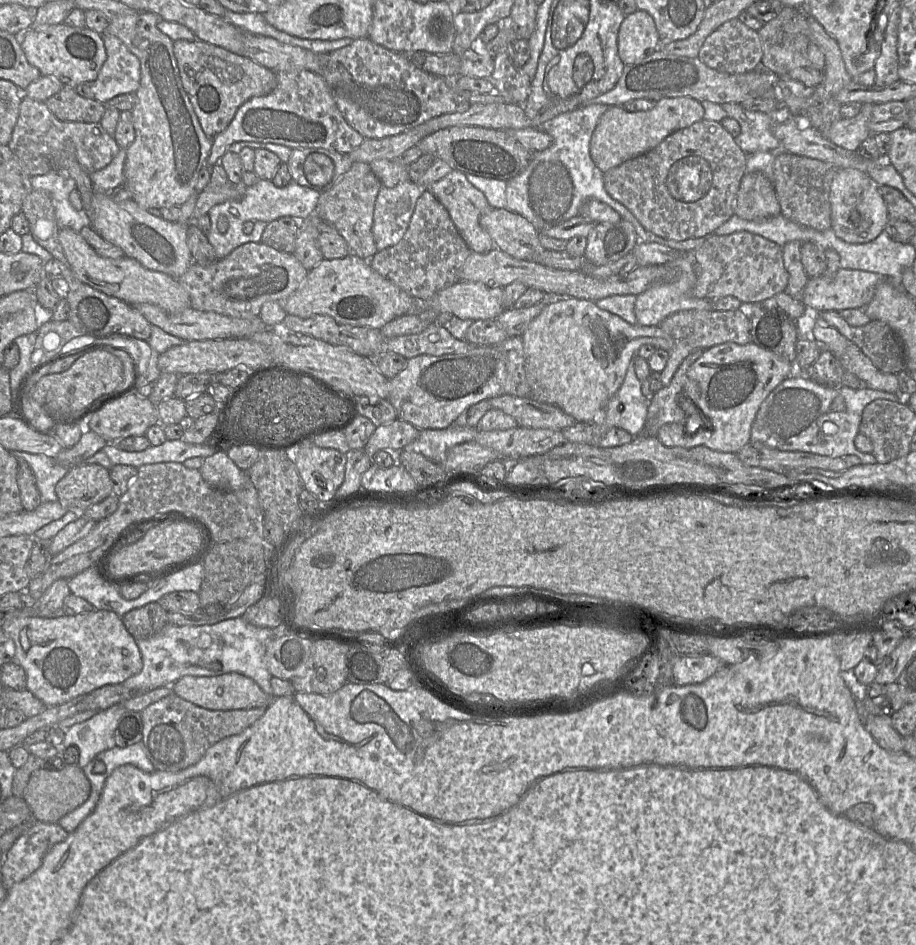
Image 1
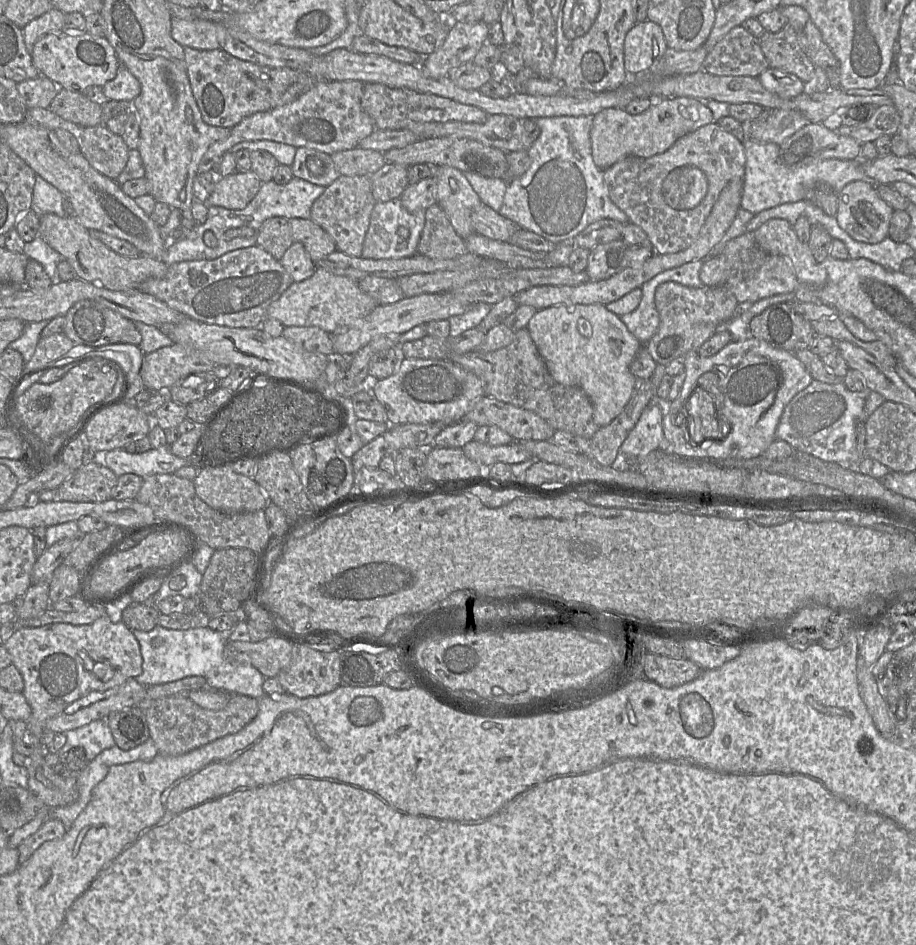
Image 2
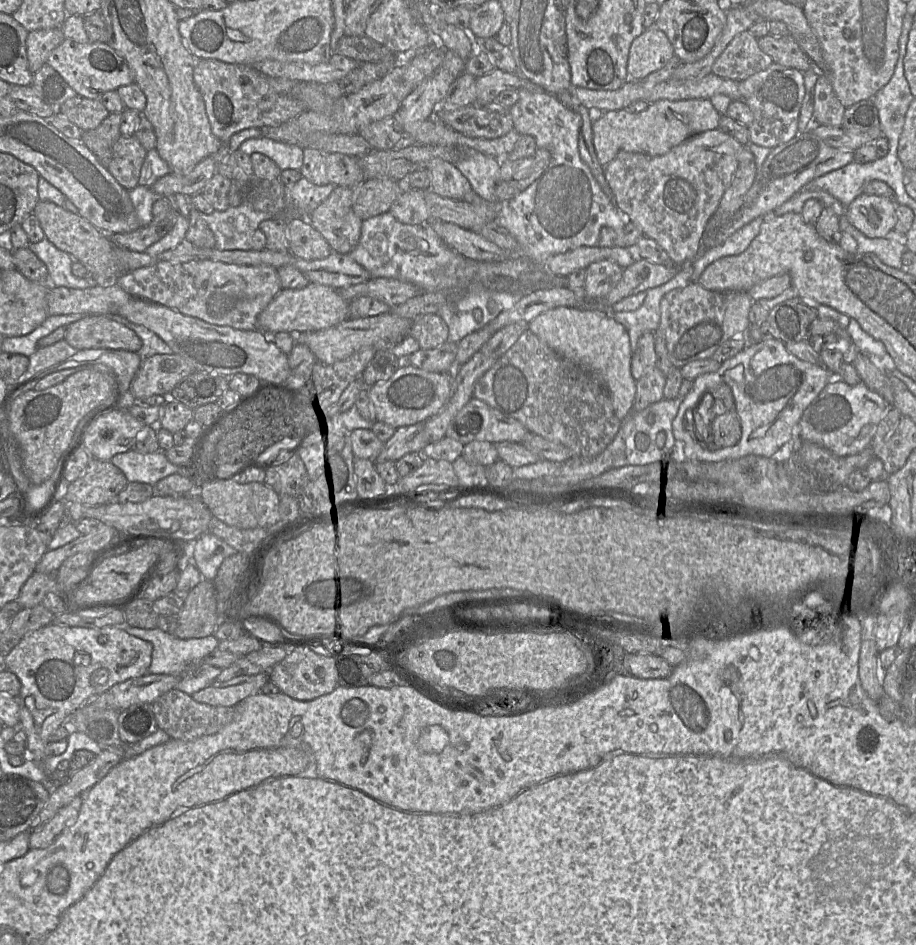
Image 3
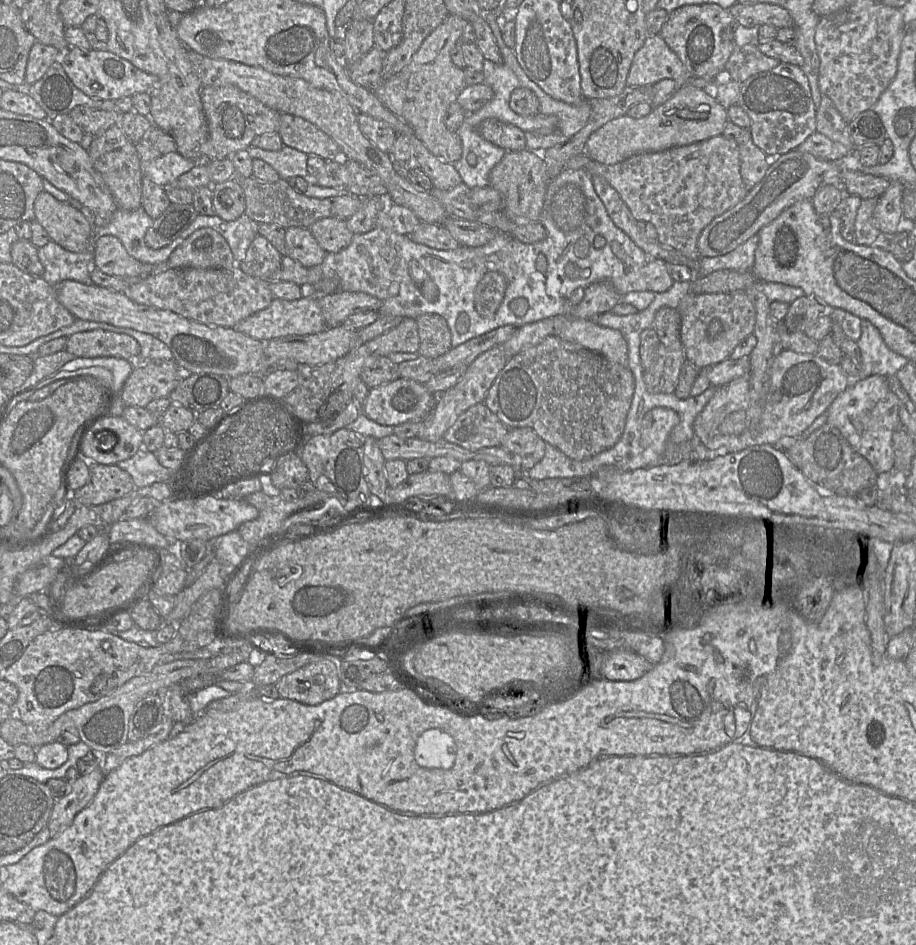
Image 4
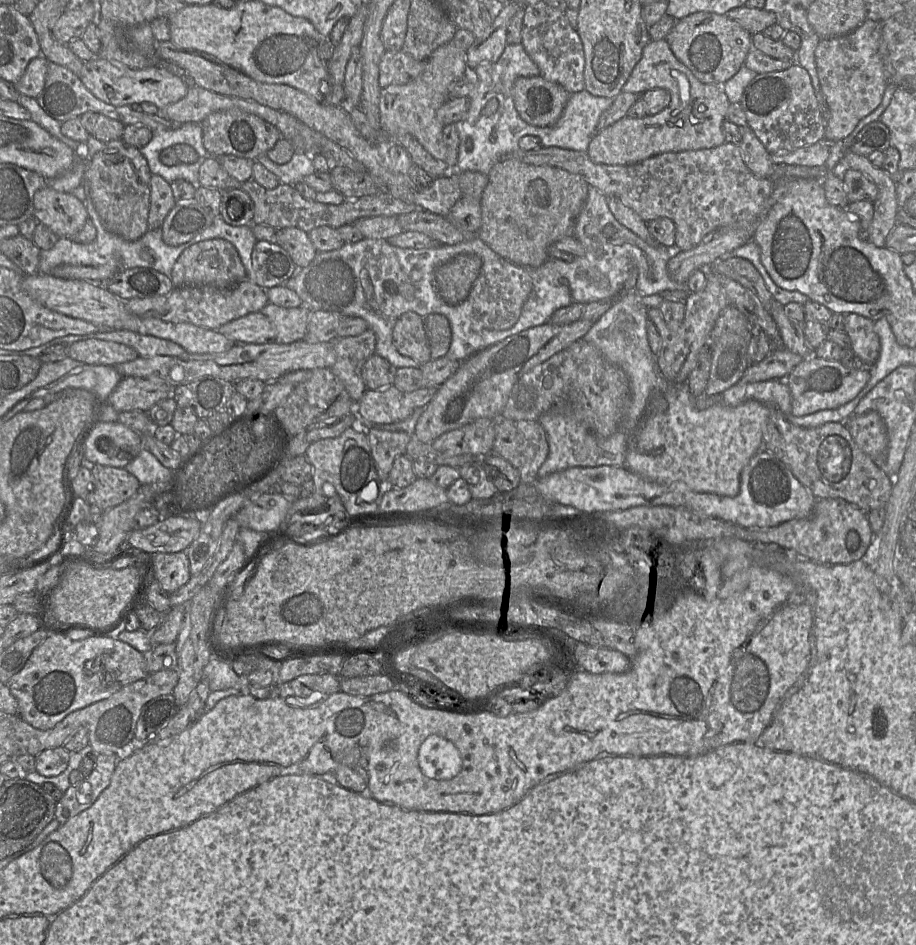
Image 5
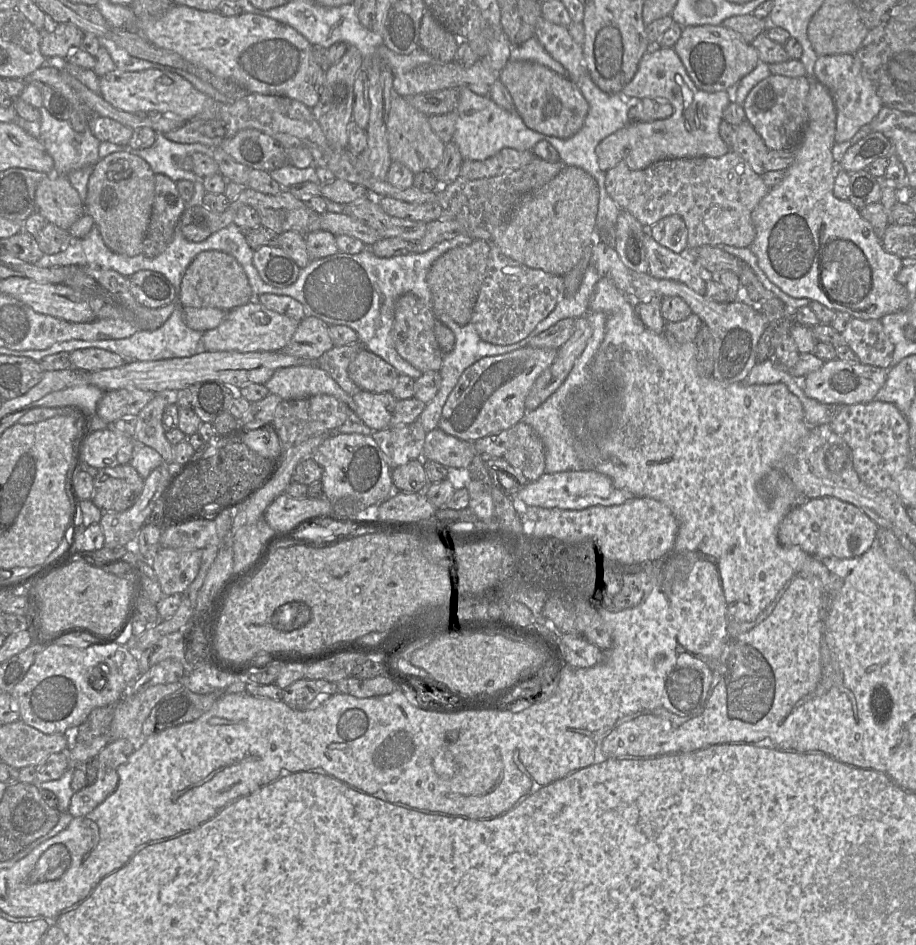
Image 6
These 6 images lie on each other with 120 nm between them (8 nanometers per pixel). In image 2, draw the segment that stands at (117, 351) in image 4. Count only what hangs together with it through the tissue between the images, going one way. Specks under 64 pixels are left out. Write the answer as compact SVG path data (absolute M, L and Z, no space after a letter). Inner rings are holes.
M94 300L76 302L65 318L64 333L76 346L117 343L139 346L142 342L142 335L132 320Z

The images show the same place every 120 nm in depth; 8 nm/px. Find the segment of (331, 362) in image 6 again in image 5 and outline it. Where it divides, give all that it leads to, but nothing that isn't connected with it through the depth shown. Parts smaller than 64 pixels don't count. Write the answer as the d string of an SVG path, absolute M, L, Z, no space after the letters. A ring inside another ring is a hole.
M371 329L358 336L334 341L336 361L330 369L355 403L367 390L362 378L362 366L375 353L375 343L376 336Z

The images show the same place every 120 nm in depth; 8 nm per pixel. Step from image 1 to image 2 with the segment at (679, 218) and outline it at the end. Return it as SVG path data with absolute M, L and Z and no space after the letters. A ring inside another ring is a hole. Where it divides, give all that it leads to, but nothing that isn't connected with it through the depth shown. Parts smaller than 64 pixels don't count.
M712 122L697 130L690 132L679 138L669 149L665 152L656 154L648 158L641 158L636 156L627 156L617 161L615 164L603 171L604 182L608 190L611 201L621 209L628 217L629 222L640 227L646 234L651 243L651 247L655 254L666 255L677 253L687 249L698 237L701 228L705 224L708 216L710 215L713 206L717 202L722 190L733 180L744 180L746 165L746 155L744 144L734 137L729 132L722 129L717 122Z

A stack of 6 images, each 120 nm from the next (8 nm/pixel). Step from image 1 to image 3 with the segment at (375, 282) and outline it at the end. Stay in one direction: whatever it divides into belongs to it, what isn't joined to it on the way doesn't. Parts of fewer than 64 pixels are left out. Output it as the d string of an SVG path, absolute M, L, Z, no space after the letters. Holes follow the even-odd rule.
M309 283L302 289L282 289L279 294L257 317L257 329L267 335L274 335L278 332L299 334L312 332L334 327L349 319L350 302L346 301L339 290L318 283Z

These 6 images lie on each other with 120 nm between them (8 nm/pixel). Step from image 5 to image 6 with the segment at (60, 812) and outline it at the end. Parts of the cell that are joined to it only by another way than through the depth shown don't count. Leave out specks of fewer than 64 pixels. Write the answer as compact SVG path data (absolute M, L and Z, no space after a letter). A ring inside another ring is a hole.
M119 739L109 742L97 755L97 777L93 784L73 793L67 812L77 818L94 810L117 788L117 769L133 753L138 742Z

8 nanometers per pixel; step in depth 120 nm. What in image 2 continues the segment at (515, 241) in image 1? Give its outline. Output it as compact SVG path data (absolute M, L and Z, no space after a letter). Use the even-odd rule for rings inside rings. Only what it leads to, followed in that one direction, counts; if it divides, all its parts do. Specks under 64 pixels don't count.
M481 204L471 215L474 232L492 240L508 242L519 226L486 204Z

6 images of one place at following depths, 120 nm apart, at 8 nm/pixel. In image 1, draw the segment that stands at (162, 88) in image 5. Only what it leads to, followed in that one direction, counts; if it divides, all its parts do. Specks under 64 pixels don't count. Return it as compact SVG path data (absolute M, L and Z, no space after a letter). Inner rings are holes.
M65 23L50 25L42 30L21 30L14 35L27 61L39 69L41 75L57 79L71 88L96 80L107 54L102 35L87 27L71 27Z

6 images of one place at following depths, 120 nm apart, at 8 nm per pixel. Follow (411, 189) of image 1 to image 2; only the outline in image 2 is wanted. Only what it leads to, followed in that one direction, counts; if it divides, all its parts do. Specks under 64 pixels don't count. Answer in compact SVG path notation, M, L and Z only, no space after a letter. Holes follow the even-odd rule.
M400 198L377 202L370 216L370 224L365 236L361 258L365 259L402 259L417 254L421 233L425 225L425 211L407 211Z

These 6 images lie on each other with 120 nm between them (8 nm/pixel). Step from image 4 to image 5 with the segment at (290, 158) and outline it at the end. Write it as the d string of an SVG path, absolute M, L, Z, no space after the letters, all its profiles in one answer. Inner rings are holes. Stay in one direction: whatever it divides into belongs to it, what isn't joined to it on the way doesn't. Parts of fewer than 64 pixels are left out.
M295 151L291 160L286 164L276 164L267 155L259 156L257 161L273 173L280 183L292 186L315 172L312 156L305 152Z

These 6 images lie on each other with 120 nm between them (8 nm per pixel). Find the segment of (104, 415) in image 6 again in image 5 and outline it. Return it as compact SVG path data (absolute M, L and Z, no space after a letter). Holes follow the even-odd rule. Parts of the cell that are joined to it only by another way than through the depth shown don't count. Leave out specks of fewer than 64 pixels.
M123 377L105 404L109 403L118 413L131 410L148 412L162 399L171 397L172 389L173 387L161 379Z

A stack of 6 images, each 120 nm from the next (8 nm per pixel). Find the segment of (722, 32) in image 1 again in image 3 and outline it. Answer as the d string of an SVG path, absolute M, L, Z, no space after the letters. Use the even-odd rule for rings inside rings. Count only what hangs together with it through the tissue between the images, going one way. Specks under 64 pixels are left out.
M748 30L737 34L712 66L712 73L727 79L743 81L767 69L773 63Z

